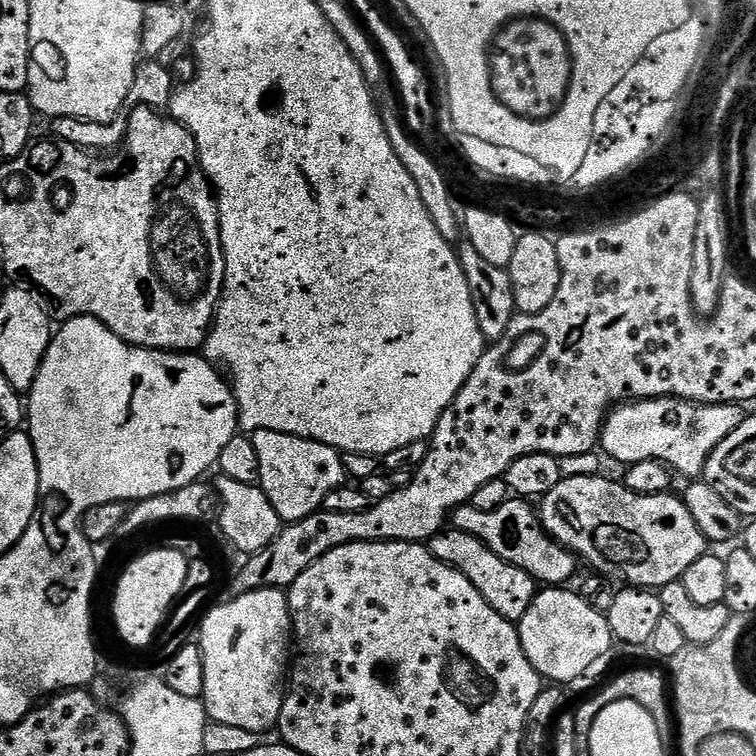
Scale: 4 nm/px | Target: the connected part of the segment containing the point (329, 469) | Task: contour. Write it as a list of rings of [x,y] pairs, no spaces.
[[[258,430],[251,433],[254,450],[258,450],[259,488],[270,498],[270,506],[278,510],[285,525],[297,524],[302,518],[321,511],[326,494],[345,487],[345,457],[322,442],[282,434],[278,430]]]

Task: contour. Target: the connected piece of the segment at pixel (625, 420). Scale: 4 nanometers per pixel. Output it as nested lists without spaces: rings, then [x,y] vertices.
[[[671,396],[661,400],[634,400],[625,402],[608,413],[604,430],[600,433],[599,447],[607,459],[609,456],[610,459],[617,460],[621,466],[658,460],[668,465],[673,473],[680,475],[681,472],[687,478],[696,478],[703,473],[718,442],[730,435],[744,421],[745,415],[745,409],[735,404],[696,404],[693,400],[677,400]]]

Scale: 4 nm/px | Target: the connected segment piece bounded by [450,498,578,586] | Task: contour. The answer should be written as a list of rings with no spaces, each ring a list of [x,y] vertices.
[[[510,498],[498,510],[478,510],[469,502],[456,509],[450,517],[455,531],[474,534],[498,558],[526,570],[532,579],[544,586],[564,586],[576,572],[578,557],[576,553],[561,546],[541,524],[537,509],[523,498]]]

